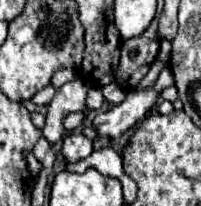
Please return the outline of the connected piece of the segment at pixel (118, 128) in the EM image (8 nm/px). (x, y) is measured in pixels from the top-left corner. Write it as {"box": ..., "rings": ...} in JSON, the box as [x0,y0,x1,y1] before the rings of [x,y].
{"box":[94,69,174,139],"rings":[[[164,69],[152,87],[146,87],[140,91],[130,91],[126,95],[124,103],[114,105],[110,111],[96,115],[94,117],[96,131],[100,133],[100,137],[108,137],[108,139],[122,137],[128,129],[132,129],[136,125],[136,121],[142,121],[150,113],[150,109],[156,105],[156,99],[162,93],[162,89],[172,87],[172,85],[174,85],[172,71]]]}

